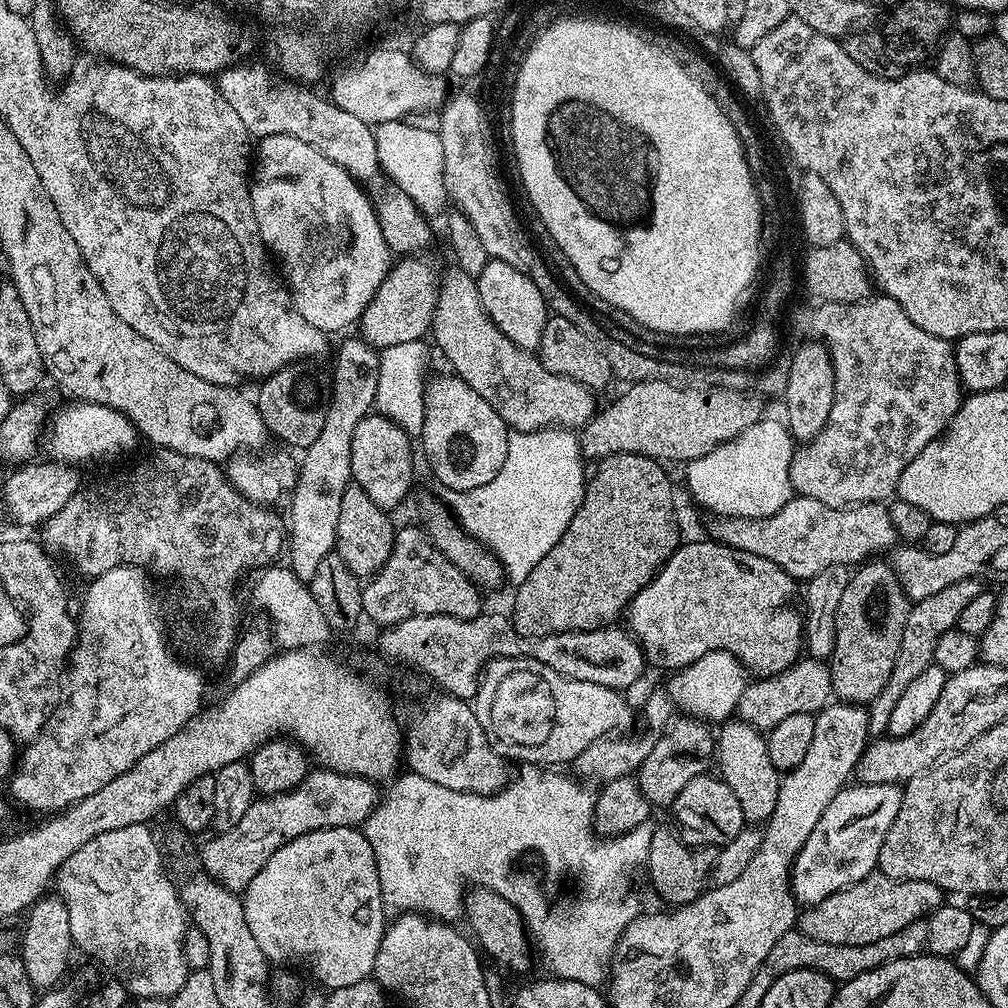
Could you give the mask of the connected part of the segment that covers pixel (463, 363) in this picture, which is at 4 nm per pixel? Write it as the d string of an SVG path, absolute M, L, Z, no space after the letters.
M455 266L443 273L436 313L430 329L442 355L448 359L453 373L478 390L490 406L504 419L509 429L518 432L536 432L540 428L583 429L596 415L598 403L593 389L582 386L565 376L555 376L542 366L539 355L527 348L519 348L486 314L478 286L470 274Z

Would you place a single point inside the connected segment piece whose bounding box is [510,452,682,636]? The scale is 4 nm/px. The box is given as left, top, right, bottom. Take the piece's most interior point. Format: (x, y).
(625, 528)

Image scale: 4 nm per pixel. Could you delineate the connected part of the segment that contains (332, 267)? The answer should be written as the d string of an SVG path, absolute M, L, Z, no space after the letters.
M274 134L261 139L258 145L260 149L257 152L255 149L254 171L250 176L254 218L265 249L275 259L277 256L284 267L282 276L298 314L302 314L310 326L318 326L318 330L326 334L340 332L351 324L353 327L374 298L378 286L382 286L394 260L382 238L368 193L337 162L332 162L299 138Z

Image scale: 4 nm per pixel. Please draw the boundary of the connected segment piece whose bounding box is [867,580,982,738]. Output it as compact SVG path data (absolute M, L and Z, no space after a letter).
M979 580L954 582L946 586L946 590L938 590L938 594L930 594L930 598L917 600L909 607L908 617L904 619L904 629L900 635L900 653L896 656L894 670L890 670L890 678L886 686L882 686L878 698L874 698L872 703L867 705L869 737L879 738L887 733L890 713L894 711L899 696L910 686L910 682L914 682L914 678L918 678L918 674L922 674L922 670L926 670L926 666L934 663L932 655L938 638L956 627L958 614L966 610L970 601L978 598L981 590L982 584Z

